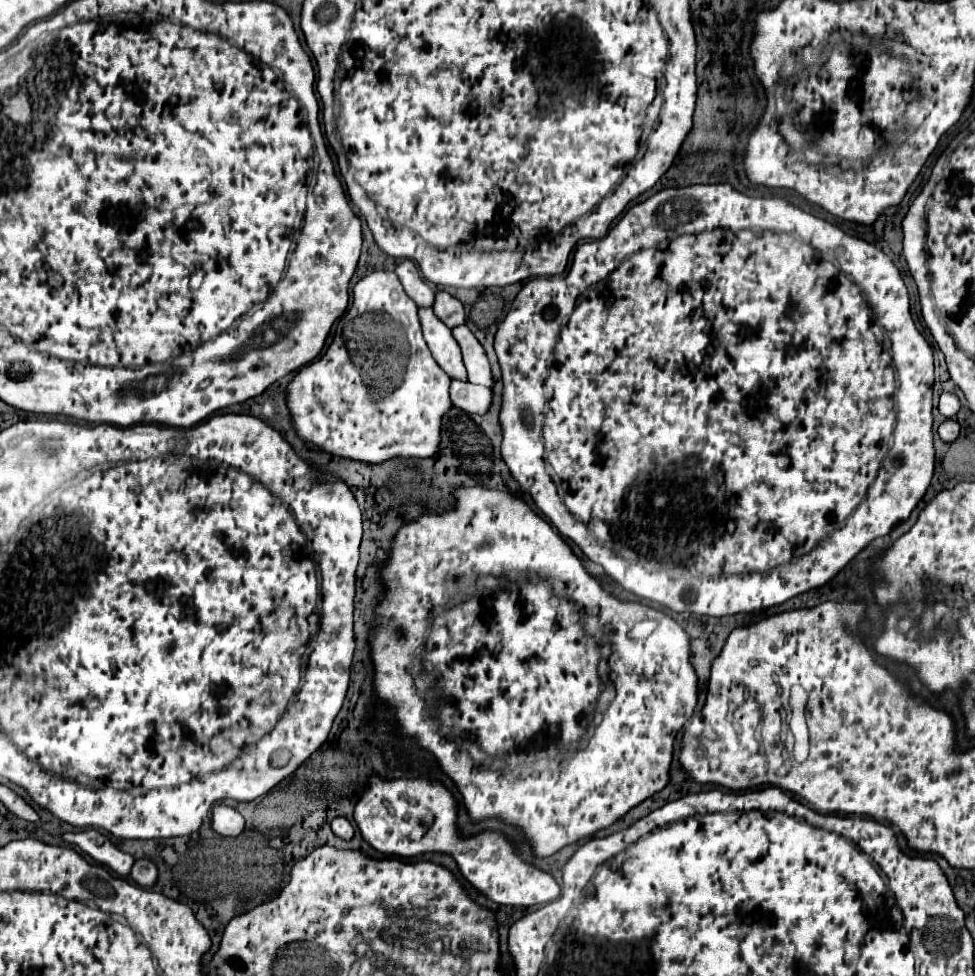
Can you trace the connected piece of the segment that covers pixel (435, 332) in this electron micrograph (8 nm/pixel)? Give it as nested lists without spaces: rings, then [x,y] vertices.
[[[419,308],[419,320],[423,328],[423,338],[437,360],[437,364],[447,372],[451,378],[461,378],[467,380],[465,364],[461,360],[461,350],[459,344],[455,342],[449,326],[445,326],[431,308]]]

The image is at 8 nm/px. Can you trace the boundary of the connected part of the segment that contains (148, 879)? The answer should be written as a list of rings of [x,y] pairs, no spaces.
[[[147,858],[145,860],[135,860],[129,876],[141,886],[153,886],[155,880],[157,880],[157,866]]]

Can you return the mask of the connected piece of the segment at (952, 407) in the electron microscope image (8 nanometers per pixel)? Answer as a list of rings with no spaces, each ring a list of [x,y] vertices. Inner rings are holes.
[[[943,392],[941,398],[939,398],[939,412],[945,416],[945,418],[953,418],[957,412],[959,412],[959,398],[955,394],[947,394]]]

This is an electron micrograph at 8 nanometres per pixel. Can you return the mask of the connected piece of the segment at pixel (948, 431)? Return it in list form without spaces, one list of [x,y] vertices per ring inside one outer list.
[[[945,420],[941,426],[939,426],[939,436],[943,442],[953,442],[957,440],[959,436],[959,424],[955,420]]]

